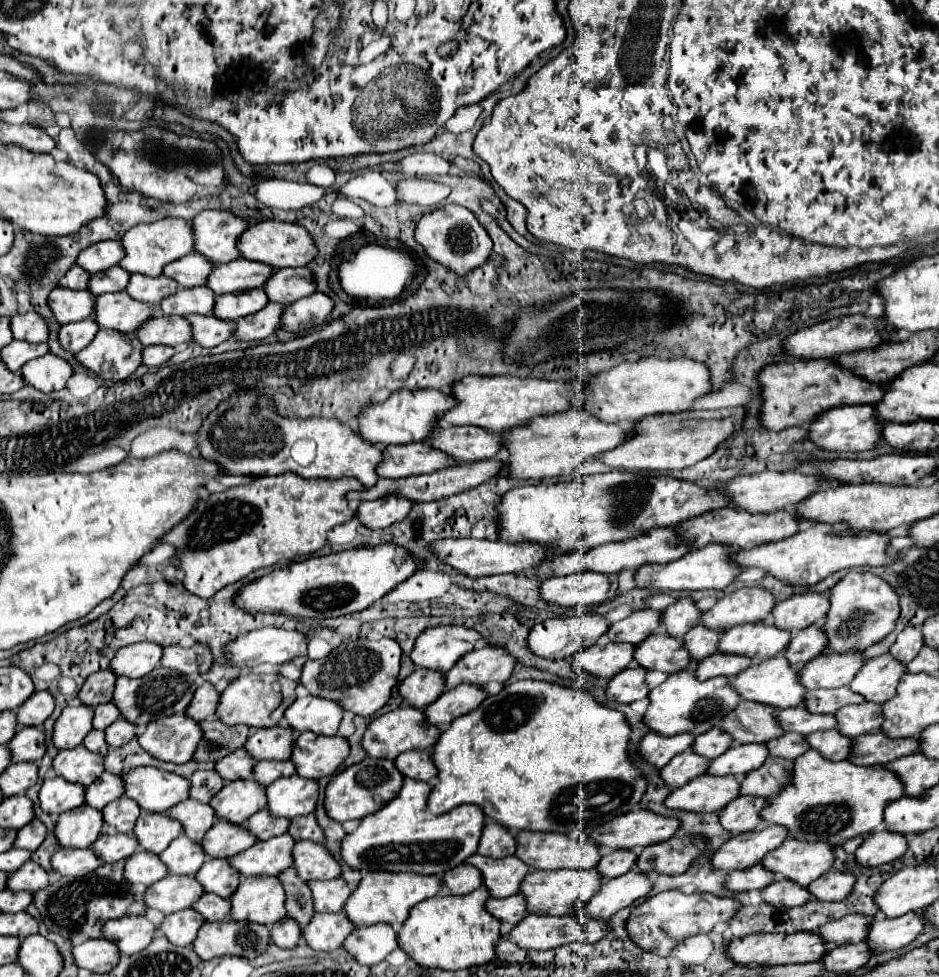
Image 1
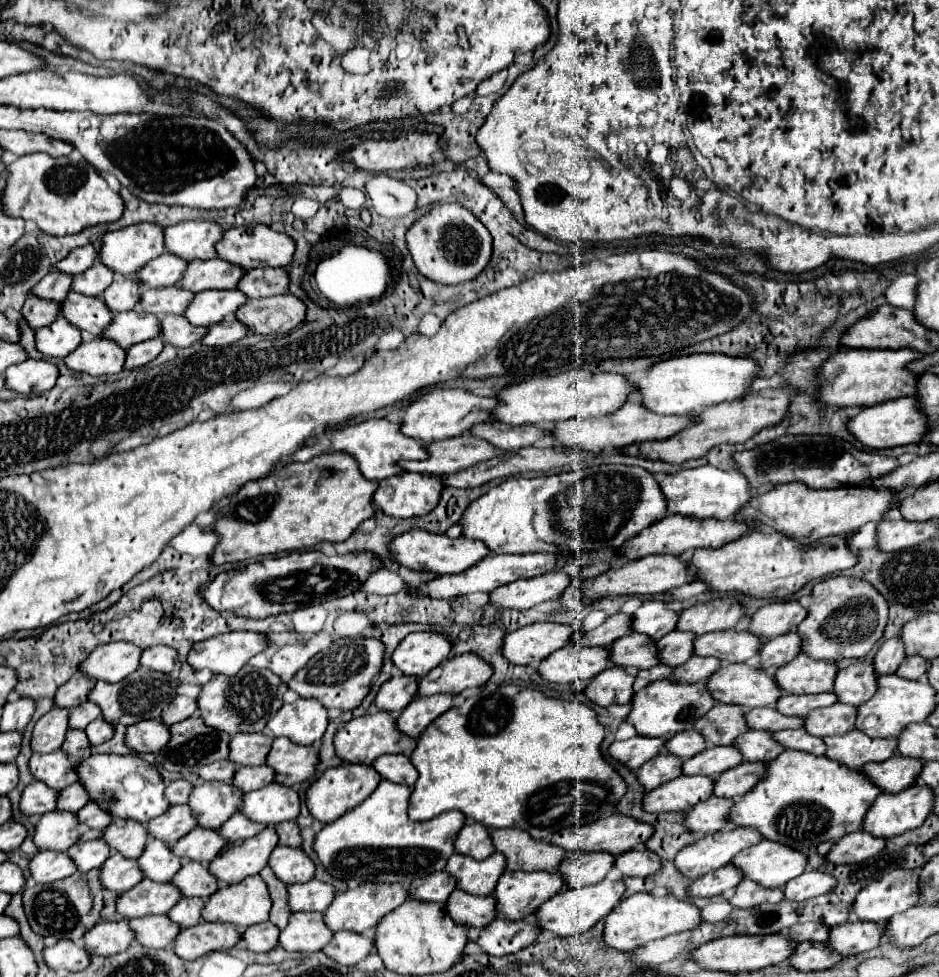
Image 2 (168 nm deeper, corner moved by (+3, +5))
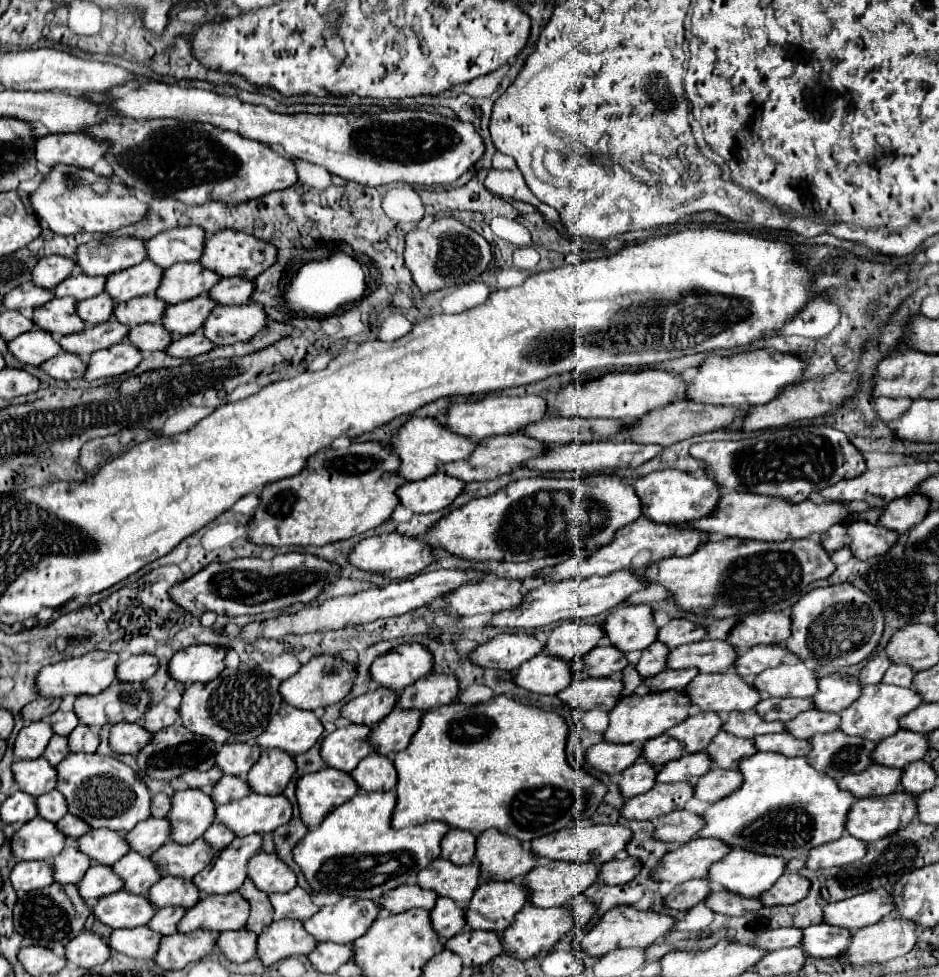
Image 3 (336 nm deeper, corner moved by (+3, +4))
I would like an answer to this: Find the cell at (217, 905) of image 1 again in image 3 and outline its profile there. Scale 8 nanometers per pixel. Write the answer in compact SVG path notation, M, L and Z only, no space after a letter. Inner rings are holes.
M176 906L176 908L160 908L156 910L154 918L148 922L150 930L156 930L162 936L170 936L176 932L176 922L184 916L184 908Z

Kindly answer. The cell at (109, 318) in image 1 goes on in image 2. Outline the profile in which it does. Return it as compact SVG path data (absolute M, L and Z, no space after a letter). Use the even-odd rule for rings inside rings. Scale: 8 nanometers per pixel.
M72 291L62 303L62 313L70 323L82 331L90 331L92 335L100 335L114 319L114 313L104 309L104 301L100 301L100 297L88 297Z

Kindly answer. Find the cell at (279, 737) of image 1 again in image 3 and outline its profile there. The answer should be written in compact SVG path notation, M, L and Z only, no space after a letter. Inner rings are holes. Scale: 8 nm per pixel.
M224 744L216 754L216 766L222 774L244 776L258 758L260 748L256 744Z

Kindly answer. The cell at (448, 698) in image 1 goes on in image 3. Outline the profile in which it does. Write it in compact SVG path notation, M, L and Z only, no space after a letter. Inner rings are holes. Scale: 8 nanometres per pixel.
M392 710L384 720L370 728L370 744L374 752L386 756L404 750L420 726L420 716L422 712L418 710Z

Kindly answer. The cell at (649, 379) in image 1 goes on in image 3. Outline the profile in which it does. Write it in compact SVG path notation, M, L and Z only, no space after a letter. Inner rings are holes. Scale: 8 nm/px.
M750 350L734 356L718 356L710 354L706 362L700 366L700 372L688 386L688 398L704 404L722 404L722 406L762 406L772 402L780 392L796 382L804 380L808 364L790 352L776 350Z

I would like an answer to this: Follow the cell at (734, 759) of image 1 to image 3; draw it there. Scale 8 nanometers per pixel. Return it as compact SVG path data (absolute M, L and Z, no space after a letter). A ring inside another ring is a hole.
M696 752L696 754L684 754L678 760L672 760L664 764L658 770L656 782L684 782L692 778L700 778L712 768L712 762L706 752Z

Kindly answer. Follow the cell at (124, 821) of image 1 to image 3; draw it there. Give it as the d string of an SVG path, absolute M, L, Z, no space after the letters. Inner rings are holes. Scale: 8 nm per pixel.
M66 814L64 818L60 818L60 822L54 824L62 834L66 834L68 838L78 838L80 834L86 834L90 828L86 822L82 822L80 818L72 816L72 814Z

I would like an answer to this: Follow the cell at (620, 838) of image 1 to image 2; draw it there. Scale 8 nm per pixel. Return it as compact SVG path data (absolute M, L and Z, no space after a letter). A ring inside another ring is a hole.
M622 813L610 815L606 819L582 825L582 827L572 827L572 829L560 829L558 833L554 833L552 843L564 847L566 851L608 851L612 855L618 853L626 853L630 849L634 849L636 845L642 845L644 841L648 841L648 837L652 837L652 825L644 825L640 821L632 821L632 817L624 817Z

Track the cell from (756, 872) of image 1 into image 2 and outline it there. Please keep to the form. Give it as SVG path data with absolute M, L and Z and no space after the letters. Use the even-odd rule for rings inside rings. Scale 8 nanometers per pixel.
M732 865L720 867L712 873L706 873L704 877L696 879L688 887L690 897L716 897L716 895L728 895L736 885L740 883L740 873L732 869Z

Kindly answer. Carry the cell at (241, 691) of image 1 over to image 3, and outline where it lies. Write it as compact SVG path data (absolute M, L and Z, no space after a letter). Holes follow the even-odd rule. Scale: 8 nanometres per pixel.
M228 652L224 658L224 670L216 680L206 684L190 684L184 690L182 702L178 706L182 726L192 734L210 738L216 742L216 746L234 742L248 744L264 730L272 714L276 714L276 710L282 706L278 686L280 680L258 666L242 664L234 652Z

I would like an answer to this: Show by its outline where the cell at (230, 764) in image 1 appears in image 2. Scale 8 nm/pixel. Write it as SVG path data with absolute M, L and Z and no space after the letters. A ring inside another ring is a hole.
M224 759L224 761L216 761L216 763L200 767L198 773L204 781L232 781L232 773L236 773L236 765Z

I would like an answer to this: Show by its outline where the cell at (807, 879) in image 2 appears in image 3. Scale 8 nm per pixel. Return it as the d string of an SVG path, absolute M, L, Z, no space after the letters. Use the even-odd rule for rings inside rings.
M784 874L784 878L776 880L776 886L768 890L768 894L760 894L762 906L778 906L792 904L802 900L808 894L810 882L798 874Z

